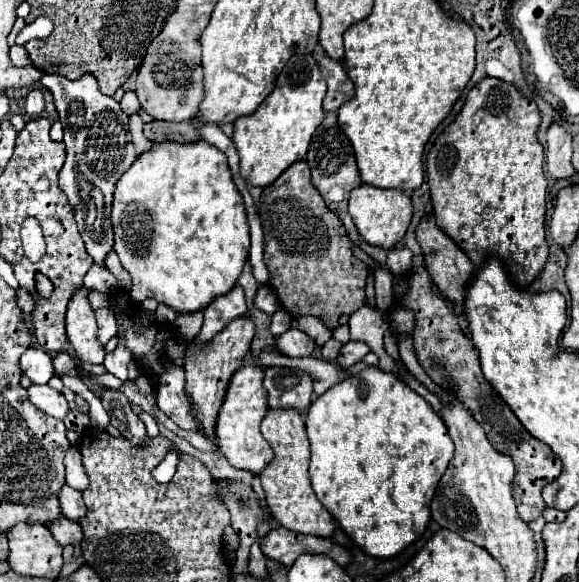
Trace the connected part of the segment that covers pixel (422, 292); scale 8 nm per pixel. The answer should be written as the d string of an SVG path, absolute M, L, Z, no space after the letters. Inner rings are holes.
M416 264L410 270L410 274L406 276L406 280L410 284L410 292L398 304L414 310L416 322L414 322L412 338L414 338L414 348L416 348L422 368L430 374L430 378L436 384L446 386L442 382L442 376L432 368L432 362L446 366L446 370L450 372L450 378L452 378L452 386L460 392L460 400L464 402L464 406L470 408L474 418L484 426L488 440L494 444L494 448L498 452L508 454L516 464L516 506L518 506L520 518L524 522L536 520L542 514L542 510L546 508L546 504L540 496L544 484L548 484L548 482L556 480L556 476L560 476L560 470L562 470L560 458L544 442L536 440L520 424L520 420L508 408L508 404L504 404L504 400L486 382L486 378L482 376L482 370L480 370L478 352L472 346L466 328L462 328L462 324L452 314L452 310L446 306L446 302L432 292L432 282L430 282L426 268L422 264Z

